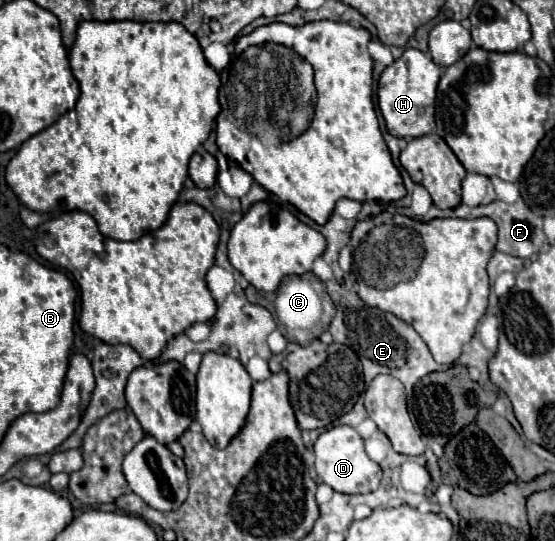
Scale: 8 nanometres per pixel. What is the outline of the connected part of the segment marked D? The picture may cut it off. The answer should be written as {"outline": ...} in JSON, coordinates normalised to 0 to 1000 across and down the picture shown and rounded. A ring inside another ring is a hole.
{"outline":[[[609,786],[591,797],[584,797],[569,819],[566,819],[566,837],[569,837],[569,856],[566,867],[577,878],[577,885],[595,896],[609,911],[667,911],[681,904],[688,889],[688,867],[681,856],[674,856],[659,834],[656,834],[656,815],[645,804],[645,797],[631,786]]]}

